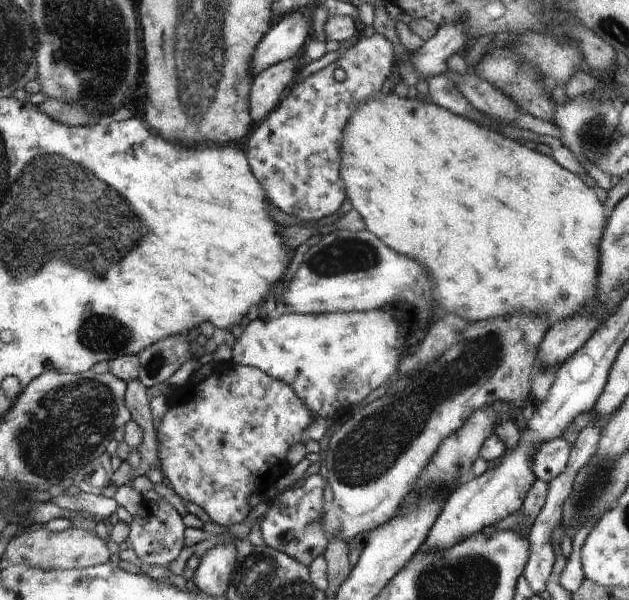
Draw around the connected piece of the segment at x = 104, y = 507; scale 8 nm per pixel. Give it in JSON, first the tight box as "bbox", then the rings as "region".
{"bbox":[51,491,119,520],"region":[[[83,491],[80,494],[74,495],[59,495],[52,497],[51,501],[60,508],[66,508],[66,510],[84,511],[97,517],[102,517],[104,520],[108,520],[114,512],[118,512],[119,504],[116,503],[114,497],[107,497],[106,495],[93,495],[91,493],[85,493]]]}

